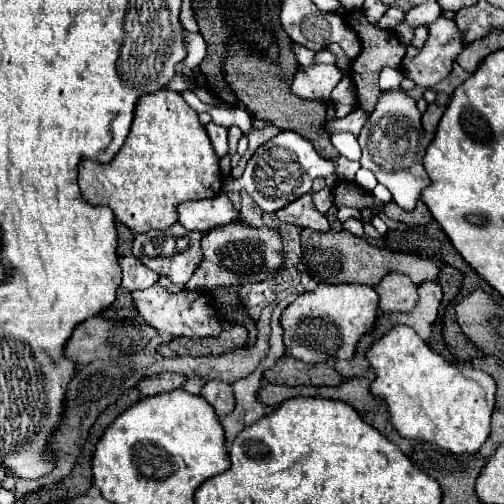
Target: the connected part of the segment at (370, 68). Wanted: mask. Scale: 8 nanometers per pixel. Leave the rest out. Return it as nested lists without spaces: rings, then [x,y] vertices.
[[[348,11],[344,15],[344,21],[358,33],[360,41],[362,41],[362,53],[352,61],[352,67],[350,67],[350,75],[352,75],[352,81],[356,83],[356,97],[358,97],[358,107],[360,109],[366,109],[368,113],[374,111],[374,105],[378,101],[378,95],[380,95],[380,87],[378,87],[378,73],[384,69],[384,67],[400,67],[402,65],[402,59],[406,55],[406,45],[402,41],[398,41],[398,37],[390,31],[384,31],[376,25],[372,25],[366,15],[362,11]]]

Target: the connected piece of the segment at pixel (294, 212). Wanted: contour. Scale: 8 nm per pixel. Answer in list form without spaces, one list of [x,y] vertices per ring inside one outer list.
[[[306,193],[306,197],[300,197],[298,201],[294,201],[294,205],[286,205],[286,209],[280,209],[276,213],[276,217],[282,223],[294,223],[304,229],[314,229],[314,231],[328,231],[330,229],[326,215],[316,211],[310,193]]]

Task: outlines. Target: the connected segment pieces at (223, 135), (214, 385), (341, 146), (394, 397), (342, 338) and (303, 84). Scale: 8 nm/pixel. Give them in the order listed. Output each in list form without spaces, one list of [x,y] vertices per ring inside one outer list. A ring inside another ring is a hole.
[[[210,121],[206,125],[206,131],[208,131],[208,137],[210,137],[216,153],[220,157],[226,155],[228,153],[228,129],[222,127],[222,125],[218,125],[218,123],[214,123],[214,121]]]
[[[210,381],[202,389],[202,397],[216,409],[218,417],[224,417],[234,411],[234,391],[224,381]]]
[[[332,133],[332,145],[350,161],[360,161],[360,145],[352,133]]]
[[[394,325],[394,329],[372,345],[366,355],[376,371],[372,393],[382,395],[388,403],[390,417],[398,433],[406,439],[422,439],[446,447],[454,453],[476,453],[490,435],[490,417],[494,413],[496,383],[490,375],[476,371],[464,363],[450,363],[436,355],[410,327]]]
[[[318,285],[312,293],[302,293],[292,305],[288,305],[282,315],[284,327],[284,343],[292,357],[304,363],[320,363],[334,359],[352,359],[358,347],[358,341],[364,333],[372,331],[378,319],[378,293],[372,287],[364,285]]]
[[[312,65],[312,67],[300,67],[292,89],[302,99],[316,99],[326,101],[336,87],[336,83],[342,79],[342,73],[336,65]]]

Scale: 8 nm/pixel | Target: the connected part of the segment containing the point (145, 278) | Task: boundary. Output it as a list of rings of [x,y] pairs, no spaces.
[[[134,255],[122,257],[120,265],[122,265],[122,287],[128,289],[128,291],[152,287],[158,281],[158,273],[154,273],[152,269],[148,269]]]

